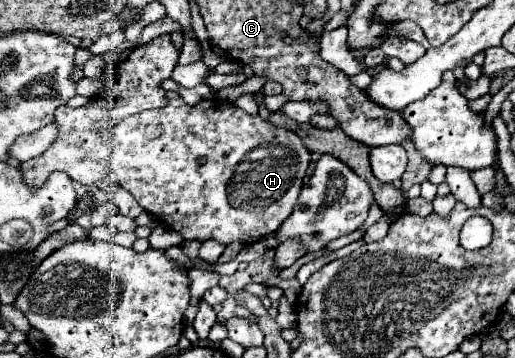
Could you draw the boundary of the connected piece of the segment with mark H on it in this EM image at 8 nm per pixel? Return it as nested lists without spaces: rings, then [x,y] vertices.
[[[172,99],[166,103],[166,107],[160,109],[150,109],[150,111],[142,111],[138,115],[130,115],[126,119],[122,119],[116,127],[114,127],[114,135],[112,135],[112,159],[110,159],[110,175],[116,183],[120,183],[126,191],[130,191],[134,195],[134,199],[142,205],[142,209],[146,213],[150,213],[152,217],[156,217],[162,225],[174,229],[176,233],[180,233],[184,239],[198,239],[208,241],[208,239],[216,239],[222,245],[228,245],[232,241],[240,241],[240,243],[252,243],[258,241],[262,237],[266,237],[268,233],[276,231],[284,219],[290,217],[290,213],[296,207],[298,195],[302,191],[302,181],[306,177],[308,165],[312,161],[312,155],[308,151],[308,147],[302,143],[302,139],[288,129],[276,127],[270,121],[262,119],[260,115],[248,115],[246,111],[242,111],[240,107],[236,107],[230,101],[222,101],[222,99],[202,99],[196,105],[188,105],[182,99]]]

